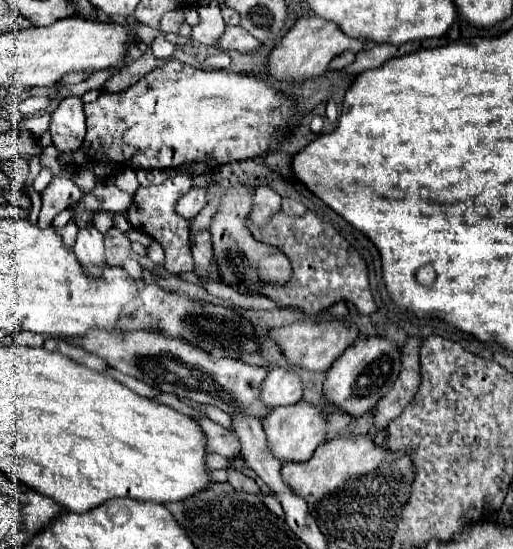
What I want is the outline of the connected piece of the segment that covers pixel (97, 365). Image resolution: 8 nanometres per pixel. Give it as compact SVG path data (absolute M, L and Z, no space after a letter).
M49 337L49 339L45 339L45 345L43 347L47 351L59 351L59 353L67 355L69 359L73 359L73 361L77 361L77 363L93 369L93 371L107 371L109 369L109 365L101 357L97 357L97 355L93 355L93 353L81 349L81 347L69 345L67 341L55 341L53 337Z

